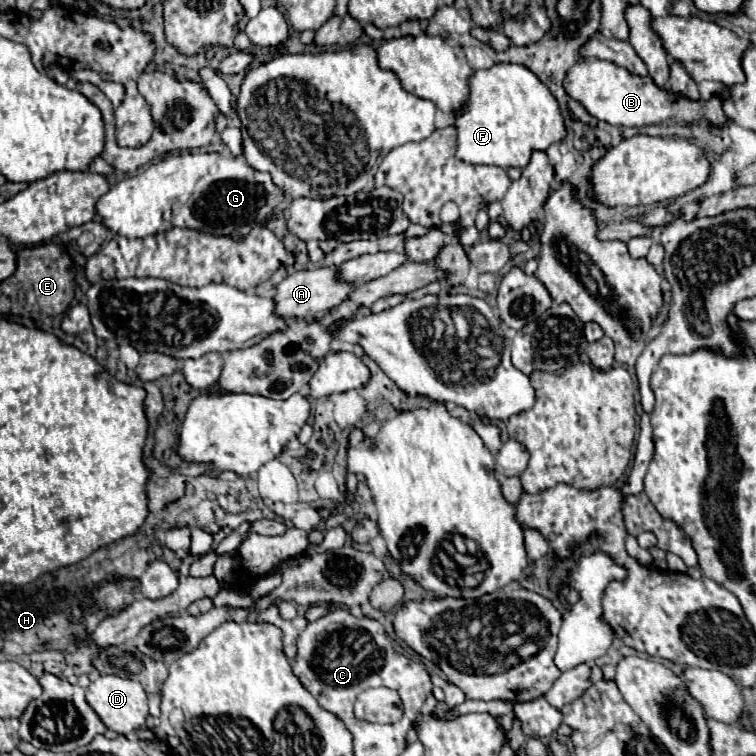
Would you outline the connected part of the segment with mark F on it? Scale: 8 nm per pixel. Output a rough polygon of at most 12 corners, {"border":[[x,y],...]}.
{"border":[[503,62],[471,74],[459,160],[523,168],[565,138],[549,88]]}

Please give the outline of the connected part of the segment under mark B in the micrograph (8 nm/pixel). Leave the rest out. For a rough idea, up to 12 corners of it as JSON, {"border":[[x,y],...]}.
{"border":[[579,60],[565,90],[615,126],[725,126],[721,96],[689,100],[607,60]]}

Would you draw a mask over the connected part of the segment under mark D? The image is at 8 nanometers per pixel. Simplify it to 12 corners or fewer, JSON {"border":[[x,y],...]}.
{"border":[[99,676],[87,702],[117,734],[145,728],[147,692],[135,680]]}

